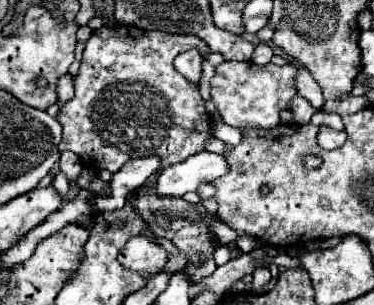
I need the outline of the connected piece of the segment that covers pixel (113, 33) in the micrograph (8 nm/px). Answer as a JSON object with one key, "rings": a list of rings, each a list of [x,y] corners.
{"rings":[[[102,26],[94,30],[92,38],[86,42],[80,72],[74,80],[76,94],[60,108],[56,116],[62,124],[60,150],[72,150],[78,154],[84,166],[92,168],[94,172],[106,168],[112,174],[132,158],[158,156],[162,160],[160,170],[164,170],[166,166],[182,162],[190,154],[204,150],[214,138],[212,120],[210,116],[206,118],[204,100],[198,92],[198,86],[178,74],[172,64],[180,52],[190,48],[200,50],[200,54],[208,54],[208,46],[192,34],[178,36],[158,30],[140,30],[134,26]]]}

